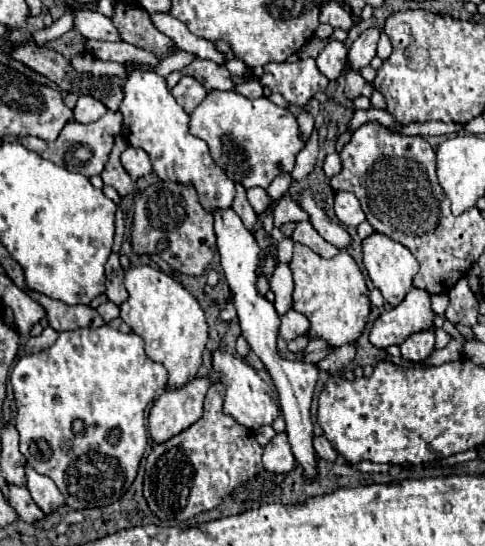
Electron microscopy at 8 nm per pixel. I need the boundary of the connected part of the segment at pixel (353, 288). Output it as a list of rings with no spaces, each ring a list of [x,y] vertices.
[[[295,243],[295,253],[289,267],[295,281],[293,309],[311,321],[307,337],[323,337],[333,347],[355,343],[371,311],[369,289],[355,259],[347,251],[339,251],[335,257],[323,259],[309,247]]]

